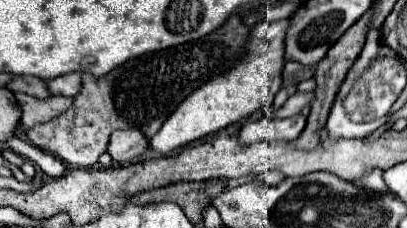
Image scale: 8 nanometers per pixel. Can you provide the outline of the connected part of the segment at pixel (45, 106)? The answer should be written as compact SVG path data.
M17 93L17 103L21 105L23 109L23 117L21 117L21 123L23 127L31 129L43 121L51 121L55 119L59 113L65 113L69 107L71 107L71 97L49 97L49 99L35 99L31 95L25 95L25 93Z

